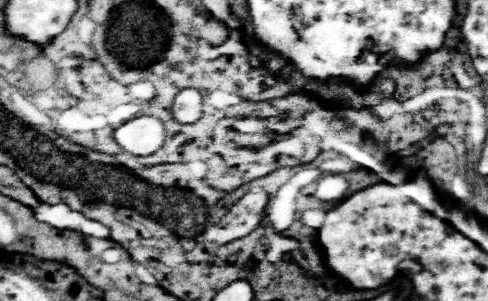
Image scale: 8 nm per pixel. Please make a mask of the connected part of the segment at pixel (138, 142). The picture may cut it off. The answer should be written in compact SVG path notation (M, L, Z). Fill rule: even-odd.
M140 116L128 120L114 132L114 140L122 150L134 156L148 156L162 148L162 120L154 116Z

